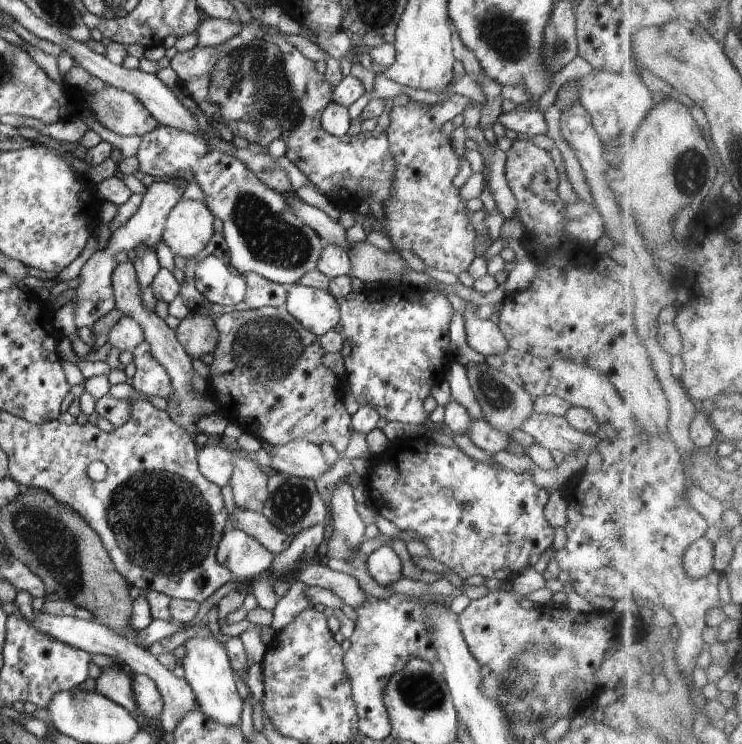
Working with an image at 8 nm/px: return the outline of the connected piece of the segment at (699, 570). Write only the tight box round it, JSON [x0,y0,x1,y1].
[685,537,716,579]

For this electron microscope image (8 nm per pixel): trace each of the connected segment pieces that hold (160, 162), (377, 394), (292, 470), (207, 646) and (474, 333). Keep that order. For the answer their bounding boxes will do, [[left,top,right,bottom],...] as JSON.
[[136,124,325,285],[335,281,458,425],[268,439,334,480],[179,631,244,726],[464,301,509,357]]

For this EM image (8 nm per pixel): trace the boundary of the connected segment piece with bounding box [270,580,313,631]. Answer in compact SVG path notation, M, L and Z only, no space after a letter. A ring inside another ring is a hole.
M292 580L292 586L288 588L288 592L277 601L276 607L272 609L273 621L270 628L274 631L282 630L284 626L288 626L302 610L310 608L308 596L304 594L304 585L300 581Z

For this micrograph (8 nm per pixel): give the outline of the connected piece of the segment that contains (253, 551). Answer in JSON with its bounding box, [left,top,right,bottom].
[215,528,275,580]

